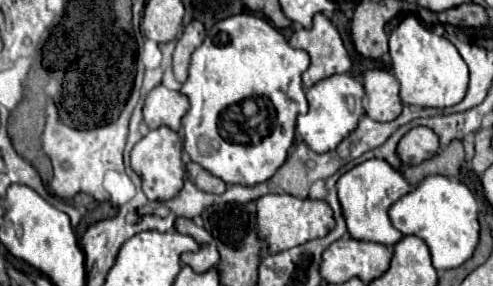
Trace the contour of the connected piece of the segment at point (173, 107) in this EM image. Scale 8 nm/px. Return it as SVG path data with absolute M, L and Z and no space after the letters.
M164 85L154 87L144 103L144 123L150 129L158 129L162 125L180 131L182 127L182 117L188 111L190 103L188 97L178 93L178 91L170 91Z

